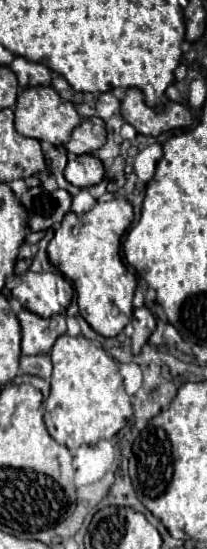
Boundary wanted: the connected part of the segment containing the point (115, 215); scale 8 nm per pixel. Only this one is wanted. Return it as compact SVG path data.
M114 197L110 201L96 201L96 205L86 213L66 213L60 229L48 243L50 263L76 287L80 315L104 337L116 337L132 317L136 277L126 269L120 255L122 235L130 227L132 217L132 203L126 199Z

